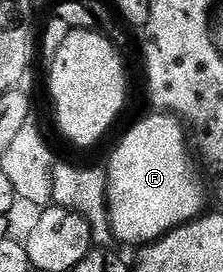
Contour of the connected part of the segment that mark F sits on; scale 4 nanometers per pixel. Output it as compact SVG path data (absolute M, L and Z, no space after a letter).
M161 111L151 112L151 117L143 119L139 125L134 125L122 137L122 142L114 149L114 154L110 157L110 165L108 164L108 182L106 185L106 201L110 204L110 226L113 227L115 238L119 242L123 241L126 245L138 245L137 247L145 247L152 241L158 241L166 233L178 229L181 225L186 225L190 221L197 221L199 217L203 216L206 205L206 193L202 190L202 181L194 174L194 169L190 166L190 153L186 150L186 141L188 145L188 133L184 128L183 122L179 118L164 113Z

